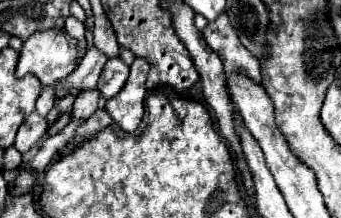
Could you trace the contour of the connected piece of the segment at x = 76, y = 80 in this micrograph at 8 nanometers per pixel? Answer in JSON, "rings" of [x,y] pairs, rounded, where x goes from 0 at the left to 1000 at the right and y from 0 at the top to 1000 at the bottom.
{"rings":[[[282,216],[258,225],[252,252],[240,261],[235,298],[223,307],[223,326],[194,353],[194,362],[176,362],[176,381],[158,381],[158,417],[199,417],[205,436],[211,427],[240,427],[252,408],[276,408],[282,399],[282,372],[287,372],[287,344],[311,289],[311,252],[299,234],[287,234]]]}

